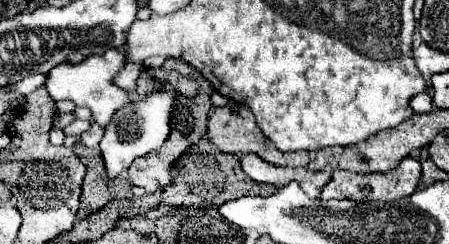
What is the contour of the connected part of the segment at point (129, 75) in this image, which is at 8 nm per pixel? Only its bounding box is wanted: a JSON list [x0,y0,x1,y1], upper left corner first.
[114,62,142,92]

